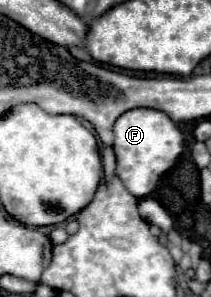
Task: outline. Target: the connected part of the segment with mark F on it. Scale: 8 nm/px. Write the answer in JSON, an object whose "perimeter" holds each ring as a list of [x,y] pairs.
{"perimeter":[[[130,109],[114,123],[114,153],[116,175],[124,181],[128,191],[138,199],[150,195],[158,179],[168,173],[184,151],[184,137],[176,123],[156,109]]]}

